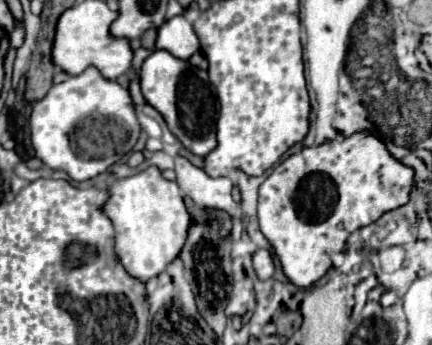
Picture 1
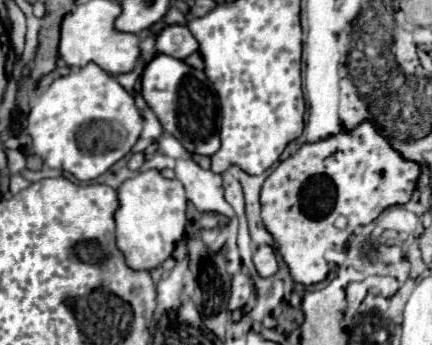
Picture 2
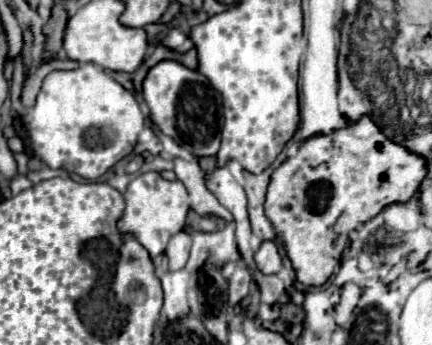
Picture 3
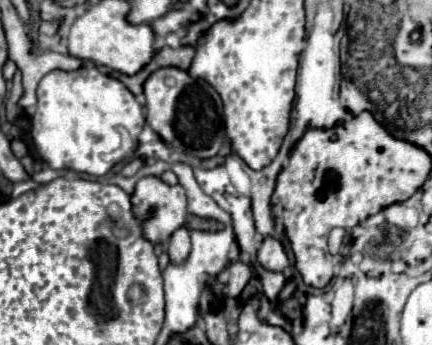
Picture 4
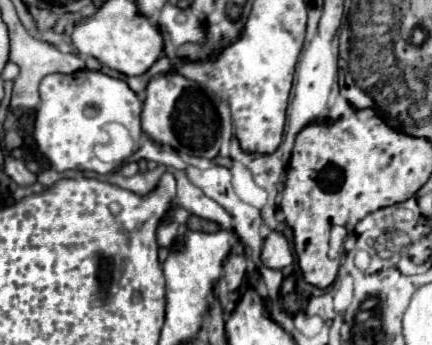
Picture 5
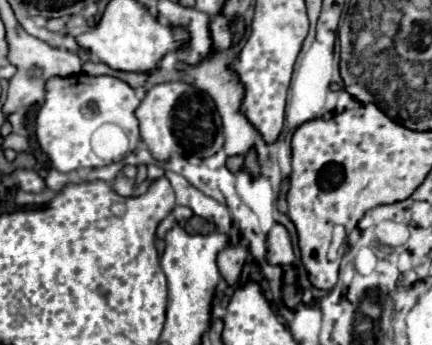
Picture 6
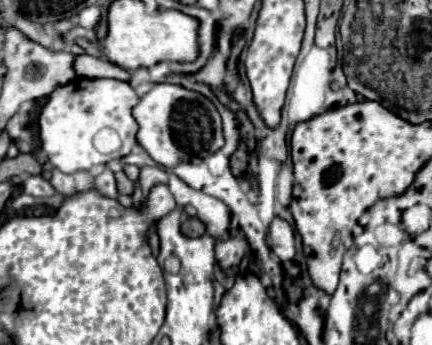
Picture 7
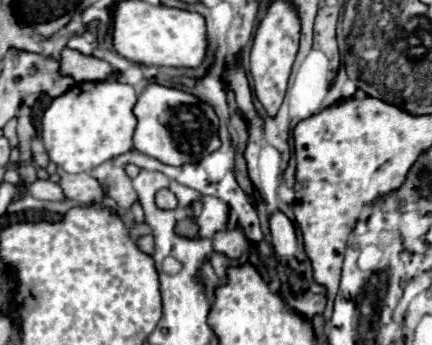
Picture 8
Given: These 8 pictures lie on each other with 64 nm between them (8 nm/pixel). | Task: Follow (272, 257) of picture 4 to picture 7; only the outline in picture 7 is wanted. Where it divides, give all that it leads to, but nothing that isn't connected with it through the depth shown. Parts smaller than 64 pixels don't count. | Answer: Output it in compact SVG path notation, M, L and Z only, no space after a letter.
M278 216L272 220L270 234L268 234L268 246L282 262L294 258L294 252L296 252L294 250L294 230L286 220Z

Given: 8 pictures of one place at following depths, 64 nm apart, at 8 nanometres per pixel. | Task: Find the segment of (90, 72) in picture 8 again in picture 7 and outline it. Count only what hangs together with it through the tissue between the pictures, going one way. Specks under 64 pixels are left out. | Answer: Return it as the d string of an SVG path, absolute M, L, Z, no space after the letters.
M76 56L74 58L74 72L78 78L116 78L116 80L124 80L128 82L130 80L130 74L108 62L108 60L102 60L102 58L94 58L94 56Z

